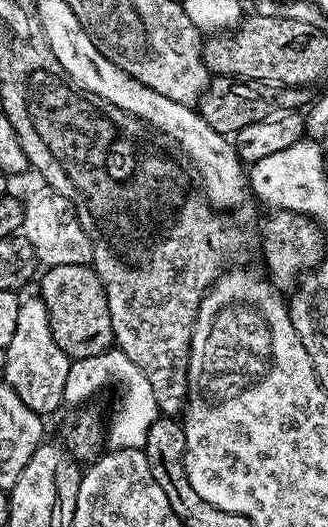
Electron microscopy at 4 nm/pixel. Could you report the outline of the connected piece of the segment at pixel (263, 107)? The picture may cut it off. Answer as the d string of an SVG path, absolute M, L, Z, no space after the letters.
M215 75L196 107L208 122L208 126L212 126L212 130L223 134L237 134L244 130L244 126L252 126L252 122L268 118L268 114L278 111L279 108L298 110L303 107L301 104L309 105L312 100L310 92L309 87L277 88L273 83L264 80L241 80L238 76Z

